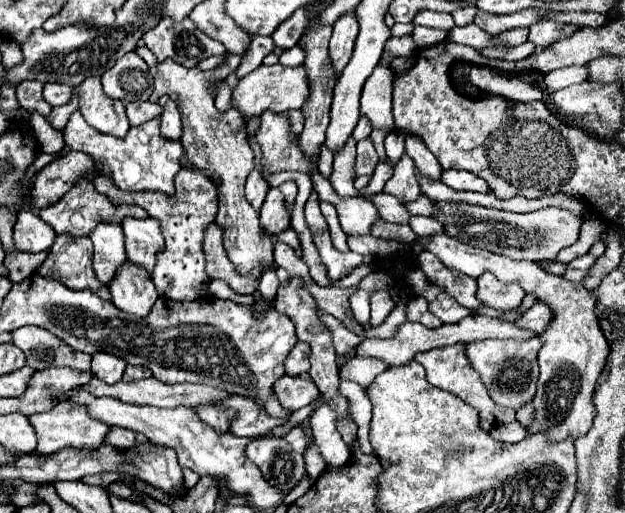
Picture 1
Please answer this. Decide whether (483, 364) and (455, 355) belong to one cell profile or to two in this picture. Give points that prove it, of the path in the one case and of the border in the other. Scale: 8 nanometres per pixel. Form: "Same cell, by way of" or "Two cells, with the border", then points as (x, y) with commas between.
Two cells, with the border (466, 344), (466, 358), (471, 362), (473, 369), (479, 374), (480, 380), (486, 385), (491, 399), (501, 407), (516, 410)

